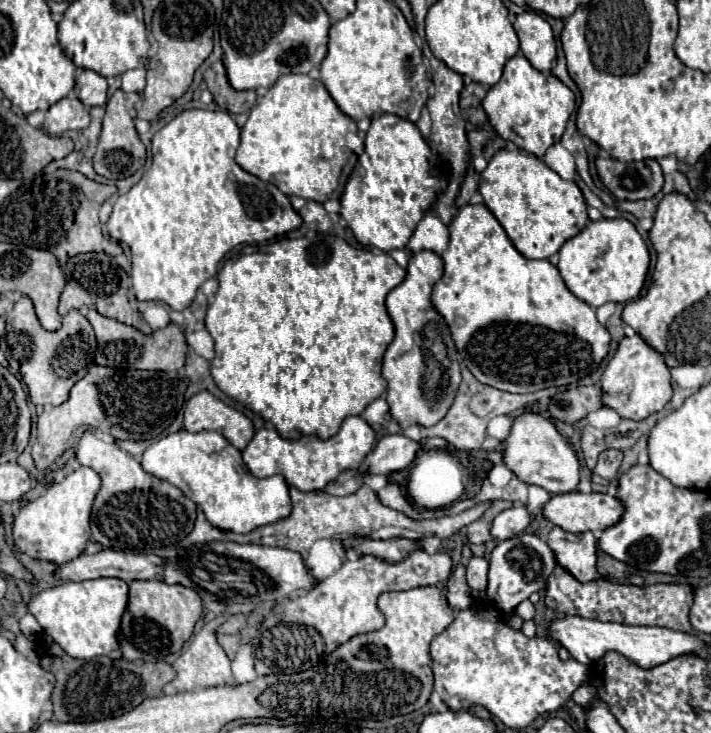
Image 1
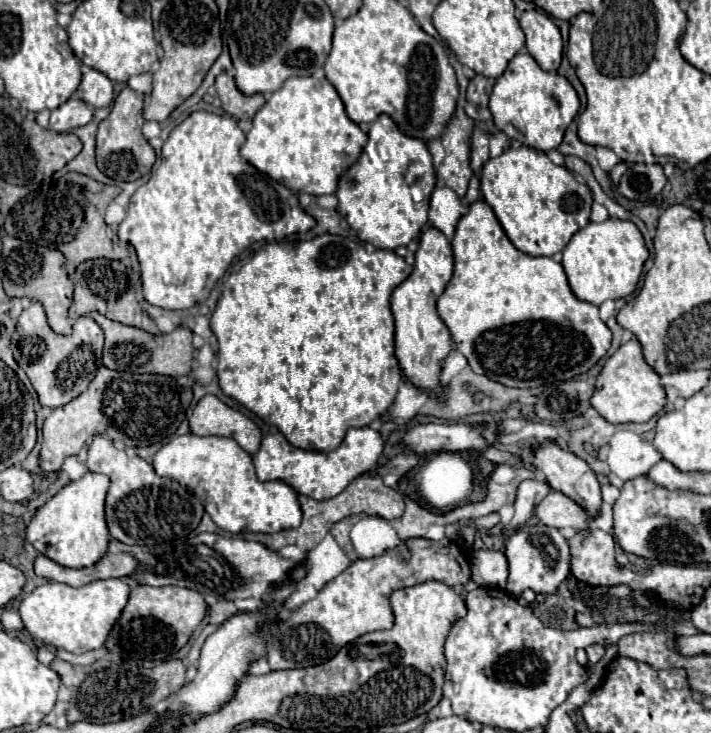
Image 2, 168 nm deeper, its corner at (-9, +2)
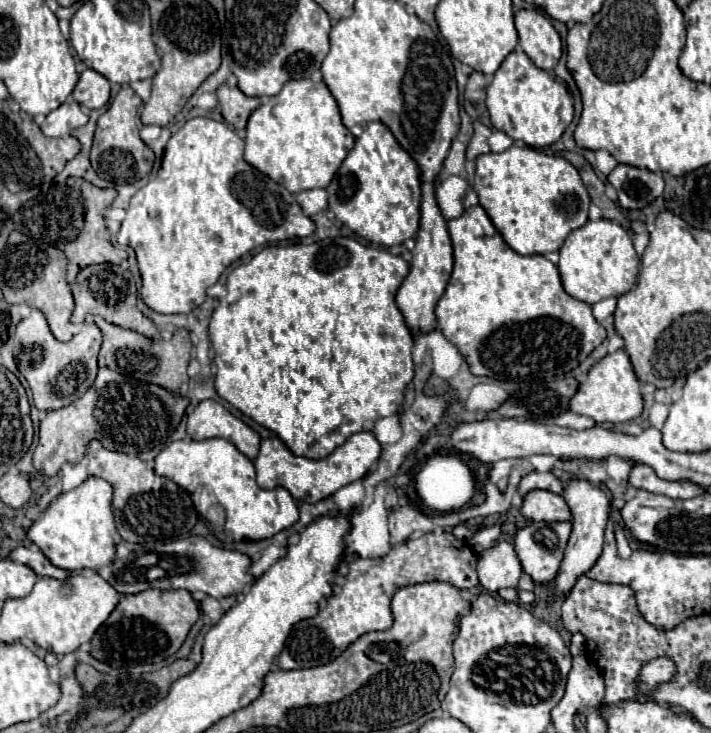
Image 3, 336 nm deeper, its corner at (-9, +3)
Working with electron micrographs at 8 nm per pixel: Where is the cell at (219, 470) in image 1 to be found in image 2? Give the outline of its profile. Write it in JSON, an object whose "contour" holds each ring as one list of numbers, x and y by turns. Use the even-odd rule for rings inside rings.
{"contour":[[196,434,176,436,156,452,152,466,158,476,172,478,186,486,204,504,216,526,226,532,238,534,248,530,274,534,300,526,302,510,294,488,282,480,260,482,254,472,252,456,242,450,234,438]]}

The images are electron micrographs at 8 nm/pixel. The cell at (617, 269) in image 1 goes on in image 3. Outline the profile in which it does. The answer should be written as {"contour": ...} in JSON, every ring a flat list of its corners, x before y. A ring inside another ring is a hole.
{"contour":[[610,219,588,221,584,227,572,231,562,249,558,271,564,285,564,291,584,303,598,303,608,297,620,297,628,293,638,277,640,257,634,251,630,235]]}

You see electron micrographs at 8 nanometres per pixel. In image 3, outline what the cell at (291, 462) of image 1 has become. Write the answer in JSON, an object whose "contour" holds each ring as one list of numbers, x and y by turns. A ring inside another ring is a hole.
{"contour":[[354,433,352,437,346,439,344,445,340,445,332,455,324,459,306,459,306,457,296,457,278,437,264,439,260,445,260,453,254,461,256,467,256,483,262,489,274,489,274,487,284,487,290,491,290,495,296,501,304,503,318,503,330,495,334,495,338,489,346,487,348,483,362,479,370,467,378,461,380,457,380,443,372,433]]}

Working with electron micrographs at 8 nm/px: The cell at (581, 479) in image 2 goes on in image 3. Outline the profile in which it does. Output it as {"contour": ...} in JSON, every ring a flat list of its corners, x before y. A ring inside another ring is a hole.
{"contour":[[584,479,570,481,568,487,564,489,564,499,572,511,572,535,570,535,568,547,564,551,560,571,554,579,554,589,552,589,552,595,548,597,550,601,564,599,572,591,576,579,586,575,592,569,592,565,598,561,598,557,602,553,602,545,604,545,604,529,606,529,608,511,610,511,610,501,604,495,604,491,596,489,592,483,588,483]]}

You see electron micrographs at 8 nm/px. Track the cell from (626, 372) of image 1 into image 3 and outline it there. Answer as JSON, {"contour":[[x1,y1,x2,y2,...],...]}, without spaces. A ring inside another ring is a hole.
{"contour":[[620,349,612,355,606,355,604,359,596,361,590,367,586,381,580,383,578,391,568,401,568,411,586,415,586,417,594,419,596,423,624,423,624,421,636,419,642,413,642,405,644,405,644,401,640,395,640,381,634,377,630,359]]}

